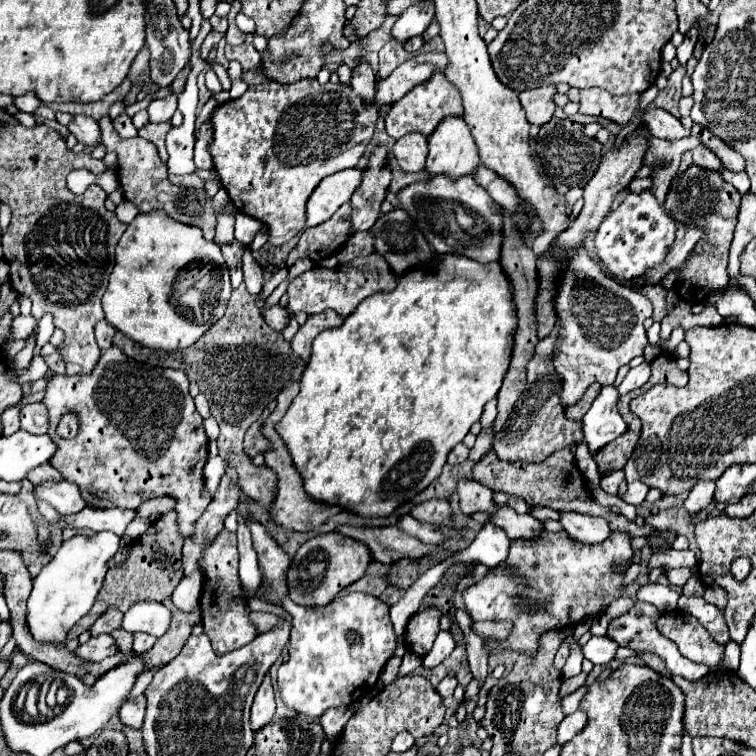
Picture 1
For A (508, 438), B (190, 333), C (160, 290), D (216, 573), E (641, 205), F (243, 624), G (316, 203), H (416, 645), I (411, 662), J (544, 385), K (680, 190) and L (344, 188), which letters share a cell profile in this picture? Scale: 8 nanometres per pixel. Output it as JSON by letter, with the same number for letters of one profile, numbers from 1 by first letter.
{"A":1,"B":2,"C":2,"D":3,"E":4,"F":3,"G":5,"H":6,"I":7,"J":1,"K":8,"L":5}

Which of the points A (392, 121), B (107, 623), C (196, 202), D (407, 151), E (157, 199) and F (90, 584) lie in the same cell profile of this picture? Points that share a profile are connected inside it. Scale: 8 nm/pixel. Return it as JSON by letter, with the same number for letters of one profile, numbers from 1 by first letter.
{"A":1,"B":2,"C":3,"D":4,"E":3,"F":5}

